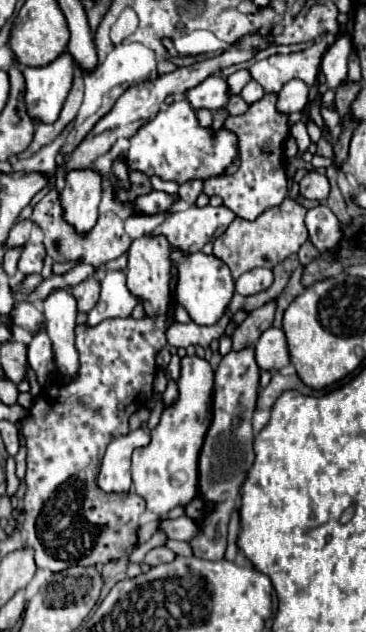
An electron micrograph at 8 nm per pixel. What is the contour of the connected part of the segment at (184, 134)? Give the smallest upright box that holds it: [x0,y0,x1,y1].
[126,101,236,183]

